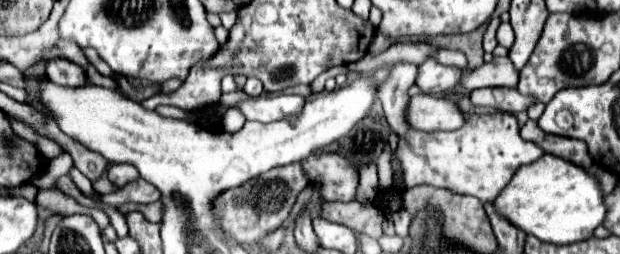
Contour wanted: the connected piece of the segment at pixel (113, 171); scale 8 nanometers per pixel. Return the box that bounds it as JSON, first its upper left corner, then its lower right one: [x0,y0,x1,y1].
[108,164,140,188]

